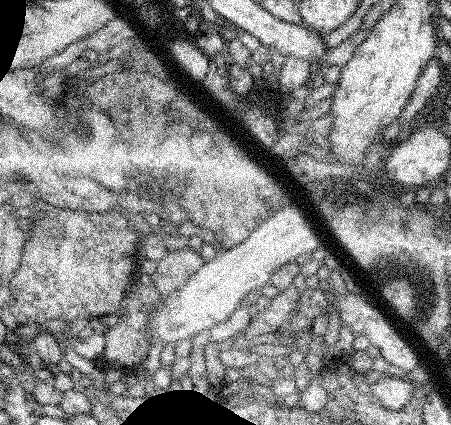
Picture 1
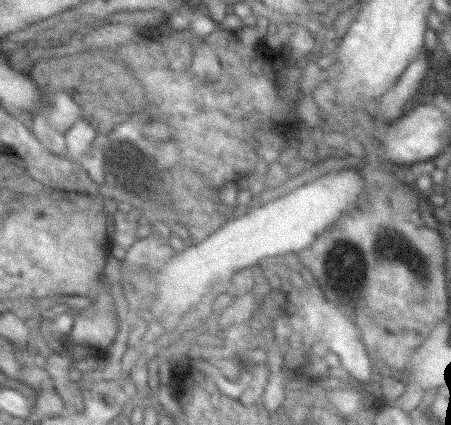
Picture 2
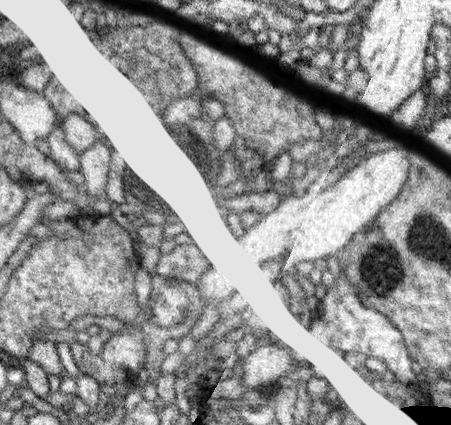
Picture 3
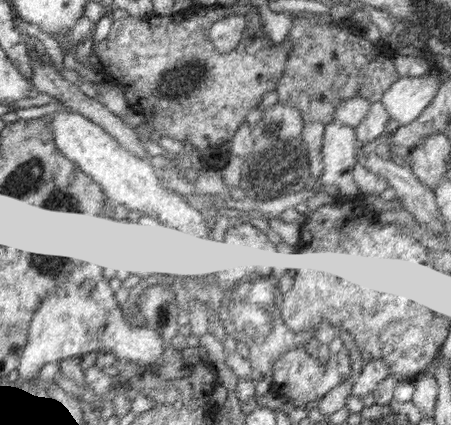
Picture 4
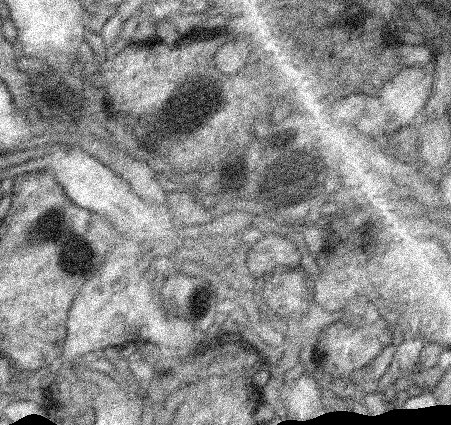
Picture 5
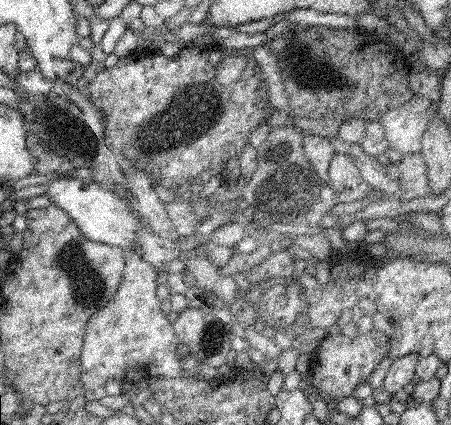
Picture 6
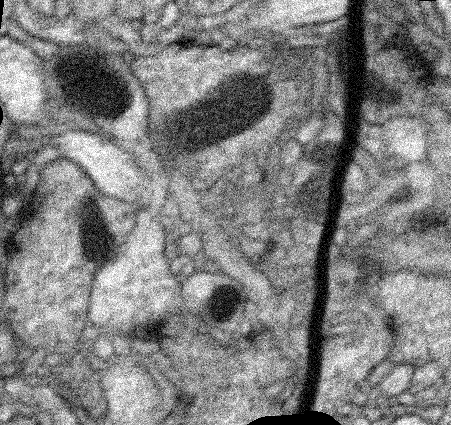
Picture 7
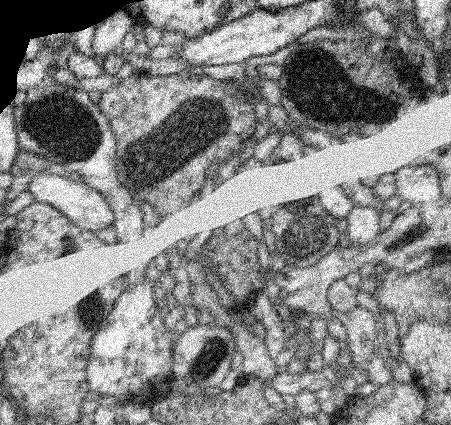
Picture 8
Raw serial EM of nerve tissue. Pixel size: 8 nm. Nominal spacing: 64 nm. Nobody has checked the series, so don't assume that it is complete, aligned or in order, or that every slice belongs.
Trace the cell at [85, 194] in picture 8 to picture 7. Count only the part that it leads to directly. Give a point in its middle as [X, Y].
[114, 170]

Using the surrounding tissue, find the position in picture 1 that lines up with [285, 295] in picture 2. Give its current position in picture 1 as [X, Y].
[322, 293]

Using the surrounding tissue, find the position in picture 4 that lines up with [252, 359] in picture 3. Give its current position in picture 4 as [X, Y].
[159, 341]

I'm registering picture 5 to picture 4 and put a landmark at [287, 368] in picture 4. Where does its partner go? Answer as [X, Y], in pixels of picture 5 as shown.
[327, 338]

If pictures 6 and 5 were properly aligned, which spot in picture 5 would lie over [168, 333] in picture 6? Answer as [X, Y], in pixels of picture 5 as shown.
[154, 297]

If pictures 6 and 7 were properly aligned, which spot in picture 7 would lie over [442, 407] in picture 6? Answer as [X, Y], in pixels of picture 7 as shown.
[434, 418]

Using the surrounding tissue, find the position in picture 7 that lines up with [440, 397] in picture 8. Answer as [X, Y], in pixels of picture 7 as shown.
[411, 336]

